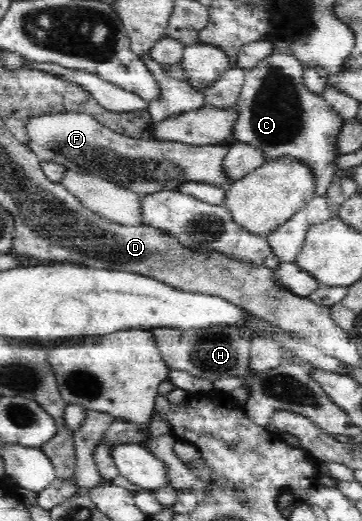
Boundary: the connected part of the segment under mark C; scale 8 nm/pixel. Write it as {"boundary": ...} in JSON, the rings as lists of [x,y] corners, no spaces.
{"boundary":[[[277,39],[273,43],[271,55],[261,59],[245,75],[236,105],[239,118],[235,122],[233,136],[238,142],[253,145],[263,151],[266,162],[277,158],[297,158],[301,163],[305,163],[315,177],[315,195],[325,196],[339,169],[336,162],[340,153],[336,149],[336,144],[343,130],[344,120],[333,111],[321,94],[314,94],[305,86],[303,64],[291,52],[293,40]]]}

